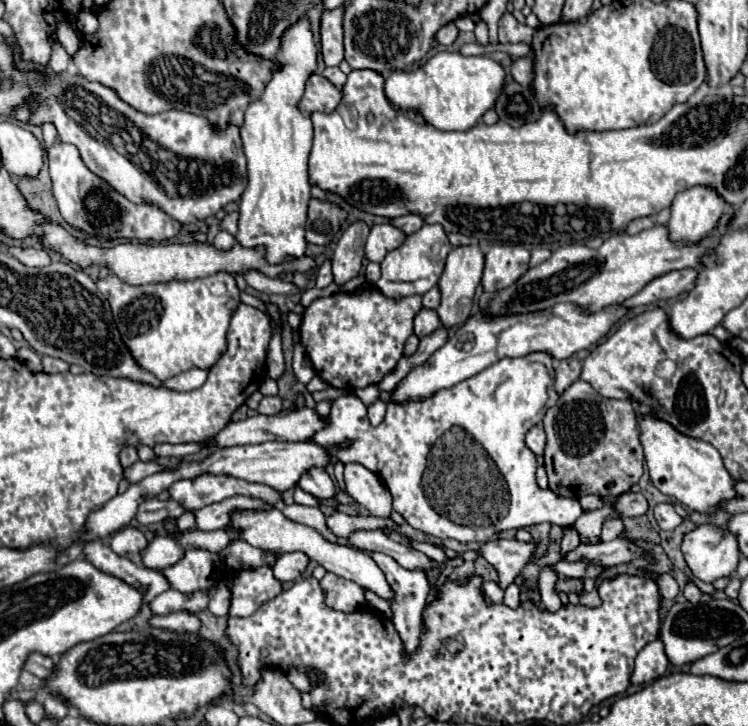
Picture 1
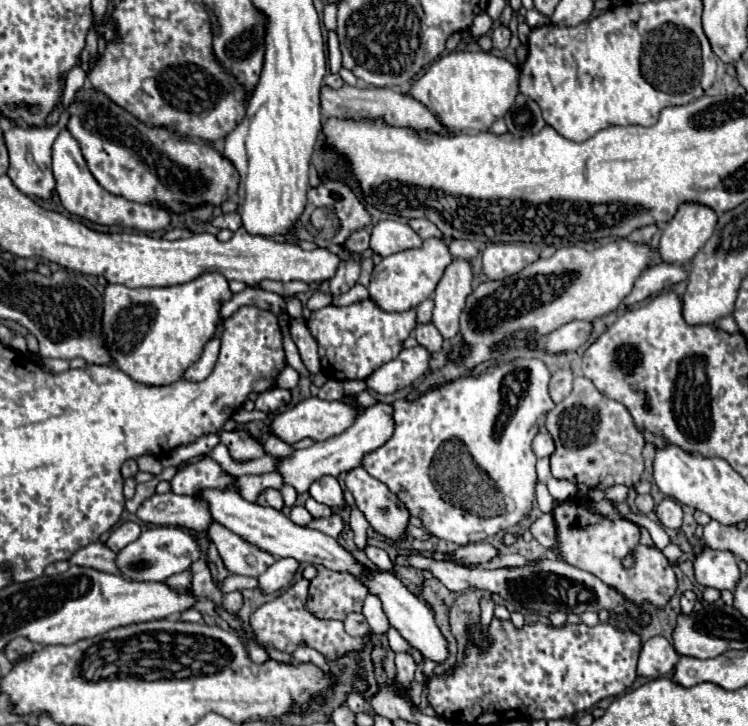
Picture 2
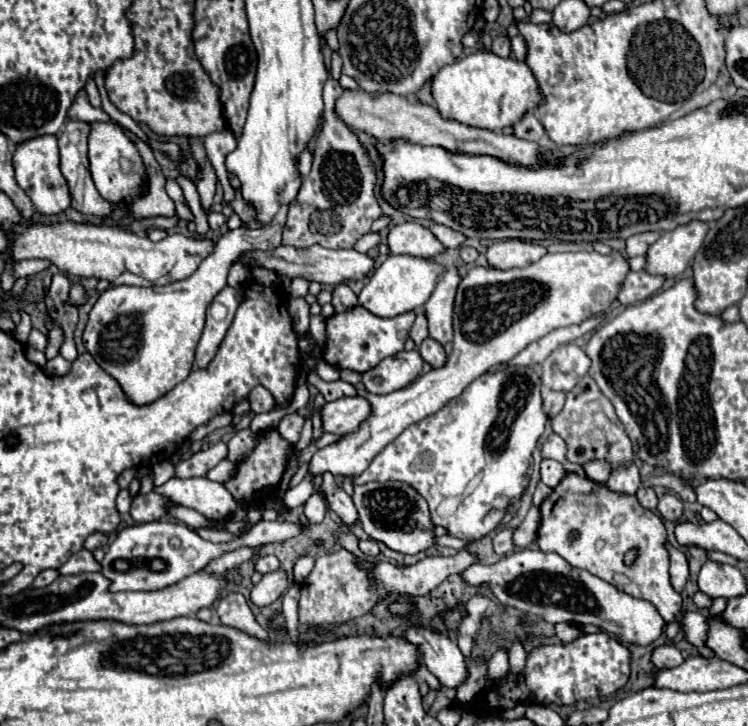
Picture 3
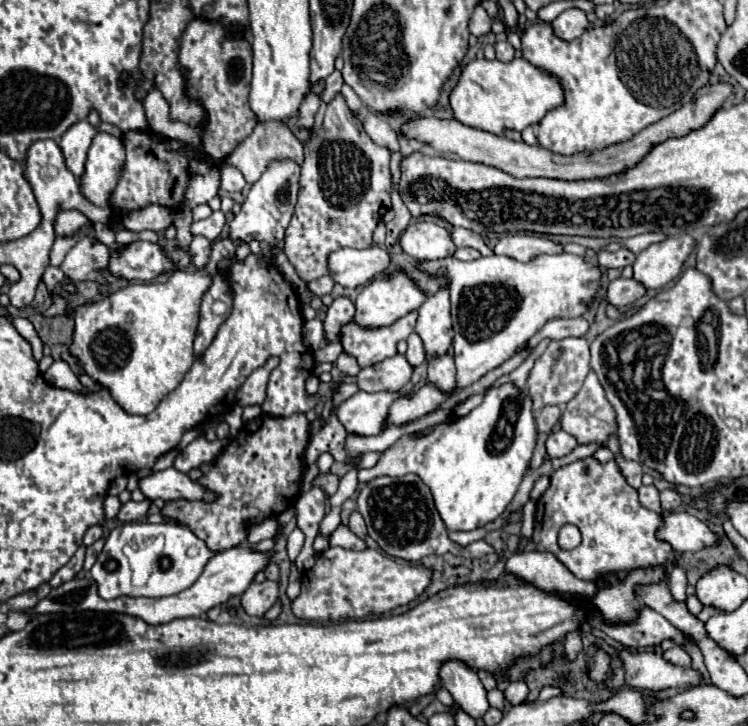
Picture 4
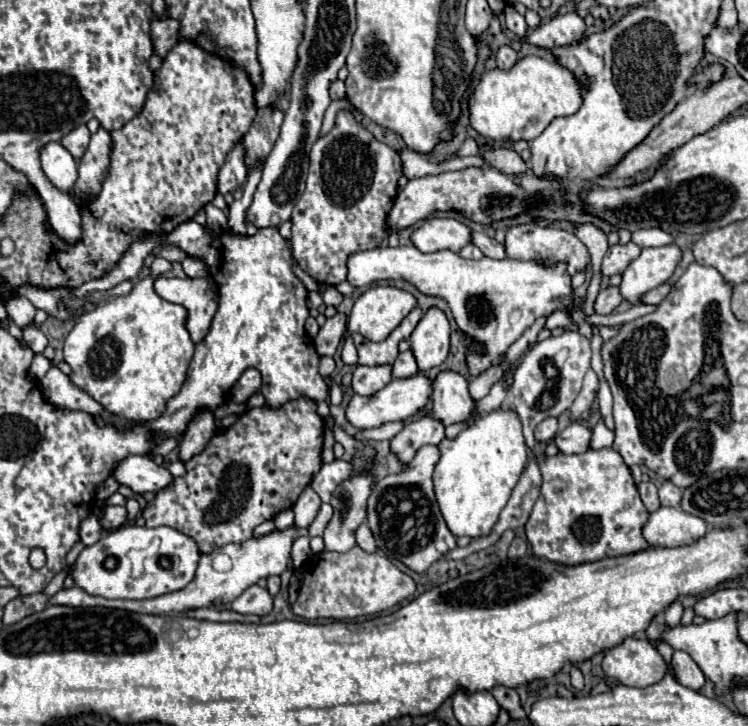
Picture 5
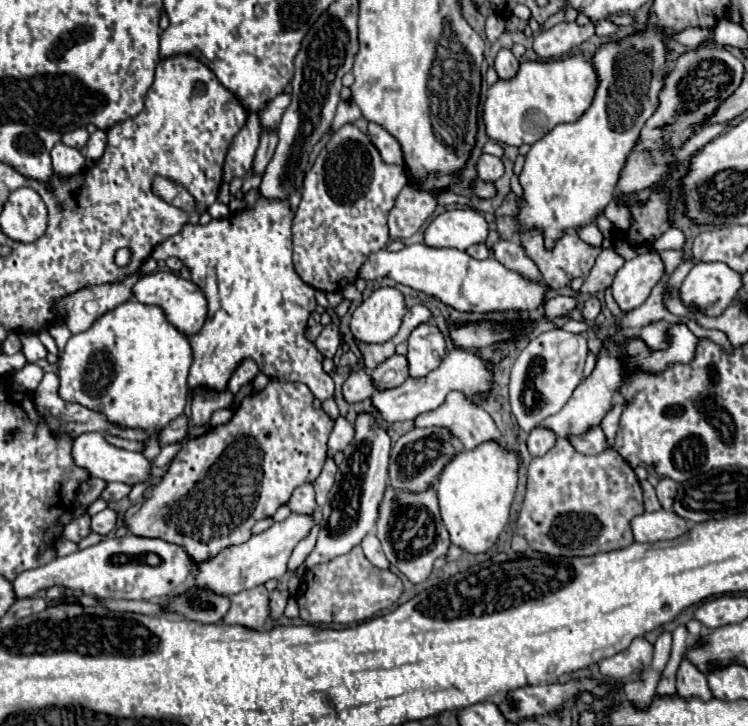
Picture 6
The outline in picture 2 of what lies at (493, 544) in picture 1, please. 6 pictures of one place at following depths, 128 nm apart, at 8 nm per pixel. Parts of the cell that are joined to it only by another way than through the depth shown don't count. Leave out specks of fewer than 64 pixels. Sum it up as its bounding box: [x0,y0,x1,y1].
[454,542,498,564]

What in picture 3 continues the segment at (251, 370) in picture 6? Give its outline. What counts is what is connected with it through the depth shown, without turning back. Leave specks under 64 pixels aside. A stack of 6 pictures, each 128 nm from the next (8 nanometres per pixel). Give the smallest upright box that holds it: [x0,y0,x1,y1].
[248,386,276,414]

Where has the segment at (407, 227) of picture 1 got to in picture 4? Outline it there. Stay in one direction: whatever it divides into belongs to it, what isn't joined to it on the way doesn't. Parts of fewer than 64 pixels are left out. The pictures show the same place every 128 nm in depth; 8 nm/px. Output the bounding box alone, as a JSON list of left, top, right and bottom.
[450,228,492,256]

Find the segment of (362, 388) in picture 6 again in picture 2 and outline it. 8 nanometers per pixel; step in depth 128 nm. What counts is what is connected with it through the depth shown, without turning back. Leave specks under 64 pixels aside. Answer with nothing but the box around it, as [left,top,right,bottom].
[368,346,430,394]

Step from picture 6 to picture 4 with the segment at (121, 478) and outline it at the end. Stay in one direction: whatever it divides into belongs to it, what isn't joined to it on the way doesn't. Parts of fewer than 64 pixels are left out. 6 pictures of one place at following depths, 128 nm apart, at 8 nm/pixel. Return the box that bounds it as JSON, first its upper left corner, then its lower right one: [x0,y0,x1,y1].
[140,468,218,502]

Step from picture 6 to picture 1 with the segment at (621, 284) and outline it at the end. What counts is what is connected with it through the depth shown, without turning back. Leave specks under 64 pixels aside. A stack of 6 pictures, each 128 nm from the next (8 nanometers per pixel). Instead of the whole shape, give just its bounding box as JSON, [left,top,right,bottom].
[668,186,726,244]

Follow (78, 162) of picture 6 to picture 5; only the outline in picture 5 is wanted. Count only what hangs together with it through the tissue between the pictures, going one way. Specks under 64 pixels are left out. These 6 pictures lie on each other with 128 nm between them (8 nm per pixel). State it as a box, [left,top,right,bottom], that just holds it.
[40,142,78,192]

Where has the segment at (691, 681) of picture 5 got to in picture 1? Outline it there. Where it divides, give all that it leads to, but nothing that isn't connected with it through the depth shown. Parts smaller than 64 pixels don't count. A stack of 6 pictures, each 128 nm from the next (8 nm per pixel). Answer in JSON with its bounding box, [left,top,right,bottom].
[630,640,668,684]

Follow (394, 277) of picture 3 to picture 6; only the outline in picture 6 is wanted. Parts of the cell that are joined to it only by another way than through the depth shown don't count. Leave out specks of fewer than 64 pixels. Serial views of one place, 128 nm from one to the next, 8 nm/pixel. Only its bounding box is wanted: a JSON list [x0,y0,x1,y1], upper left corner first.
[350,288,406,344]

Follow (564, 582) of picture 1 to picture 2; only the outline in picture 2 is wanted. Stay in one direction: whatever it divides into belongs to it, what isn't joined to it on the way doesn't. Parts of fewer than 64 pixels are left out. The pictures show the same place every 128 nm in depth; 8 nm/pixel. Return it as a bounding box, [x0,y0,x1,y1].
[396,552,650,624]

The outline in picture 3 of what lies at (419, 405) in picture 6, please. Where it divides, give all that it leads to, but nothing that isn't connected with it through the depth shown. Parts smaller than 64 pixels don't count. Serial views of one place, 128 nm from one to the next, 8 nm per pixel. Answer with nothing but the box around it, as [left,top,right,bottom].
[320,396,368,436]

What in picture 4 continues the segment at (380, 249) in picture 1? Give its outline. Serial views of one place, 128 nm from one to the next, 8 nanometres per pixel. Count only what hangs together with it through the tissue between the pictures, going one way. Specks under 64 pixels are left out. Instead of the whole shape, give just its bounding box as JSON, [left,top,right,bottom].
[400,222,456,260]

